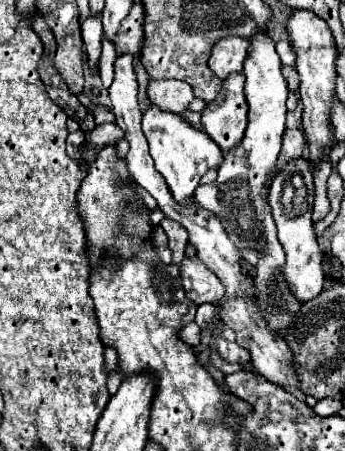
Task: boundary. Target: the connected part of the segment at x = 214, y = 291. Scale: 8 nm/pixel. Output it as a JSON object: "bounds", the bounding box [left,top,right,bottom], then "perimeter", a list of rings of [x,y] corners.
{"bounds":[182,257,226,305],"perimeter":[[[196,257],[182,261],[182,283],[186,287],[186,295],[196,305],[220,303],[226,295],[222,281]]]}

